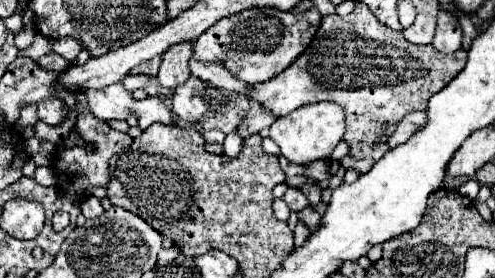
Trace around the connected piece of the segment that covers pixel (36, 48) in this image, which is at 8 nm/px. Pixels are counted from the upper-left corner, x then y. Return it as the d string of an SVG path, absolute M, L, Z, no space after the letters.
M35 36L33 44L29 48L25 48L25 52L17 52L17 56L25 56L25 58L31 58L31 60L37 60L39 56L45 56L49 52L51 52L51 40Z

